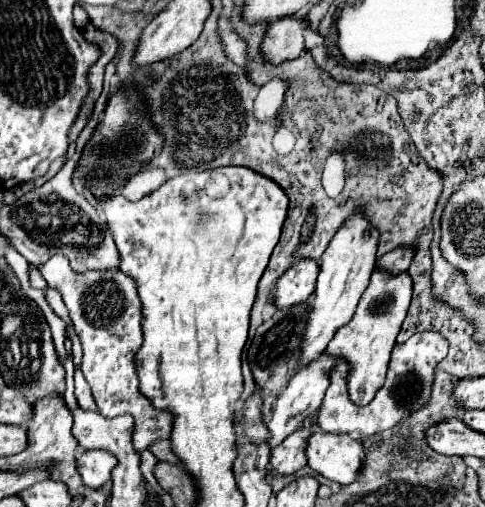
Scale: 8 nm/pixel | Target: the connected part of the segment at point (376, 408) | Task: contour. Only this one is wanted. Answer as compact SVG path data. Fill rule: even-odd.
M433 331L415 333L403 345L395 345L385 385L377 391L375 399L365 407L351 403L351 399L347 395L347 381L345 381L347 365L345 363L335 365L329 371L331 385L329 385L325 399L315 417L317 427L327 433L347 433L353 437L369 437L369 435L381 433L385 429L391 429L395 423L399 423L401 419L411 415L415 409L421 409L429 401L435 367L447 355L447 347L449 345L447 345L445 337L441 337L439 333L433 333ZM333 381L337 381L337 383L333 385Z

